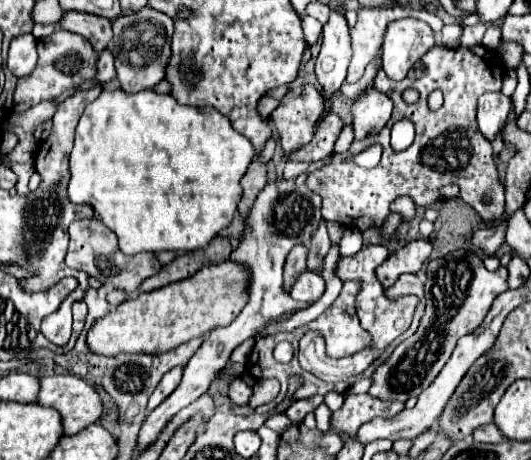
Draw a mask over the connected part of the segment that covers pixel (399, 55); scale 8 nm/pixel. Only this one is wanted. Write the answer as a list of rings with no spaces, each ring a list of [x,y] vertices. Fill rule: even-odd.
[[[414,18],[394,20],[384,32],[382,70],[392,80],[402,80],[412,64],[416,64],[416,60],[434,46],[436,38],[426,22]]]

